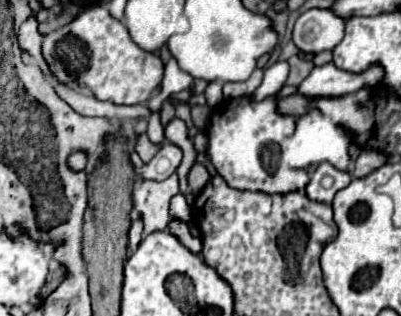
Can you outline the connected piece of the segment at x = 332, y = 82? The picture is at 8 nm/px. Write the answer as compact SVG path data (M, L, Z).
M333 63L315 67L307 79L299 85L299 93L307 97L337 97L337 95L347 95L363 85L375 87L383 79L383 67L381 65L371 65L371 69L365 69L363 73L347 73Z

